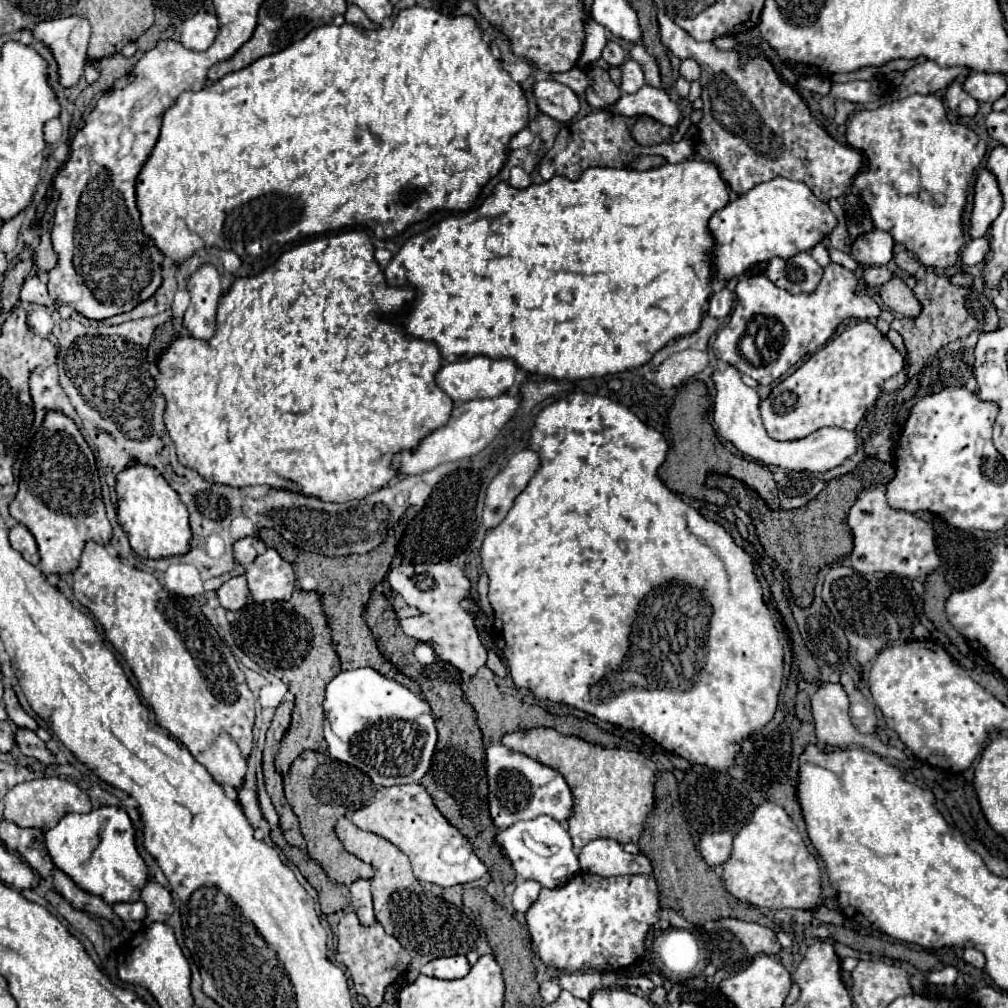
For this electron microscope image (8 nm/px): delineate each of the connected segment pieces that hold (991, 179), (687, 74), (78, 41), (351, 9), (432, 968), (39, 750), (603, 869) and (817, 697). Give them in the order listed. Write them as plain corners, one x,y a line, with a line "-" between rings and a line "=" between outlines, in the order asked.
982,168
974,186
974,210
970,218
972,238
986,236
992,222
998,218
1002,204
1004,204
1004,198
998,188
996,176
988,168
=
684,60
682,64
680,64
680,74
682,74
682,78
686,78
688,82
694,82
694,80
698,80
700,78
700,66
694,62
694,60
=
82,16
46,20
30,32
52,52
58,64
58,82
62,86
78,84
84,70
86,48
90,40
88,20
=
348,6
348,12
344,14
344,18
348,24
358,24
366,30
378,30
380,28
380,24
374,24
358,6
=
448,956
448,958
436,958
428,962
422,968
422,974
442,978
442,980
454,980
454,978
464,978
470,970
470,964
466,956
=
18,730
18,732
16,732
16,746
20,748
22,754
36,758
36,760
38,760
40,764
44,764
44,766
56,764
54,754
46,748
46,744
44,744
44,742
38,738
38,734
32,732
32,730
=
596,838
588,842
580,850
578,858
584,872
600,876
652,874
652,864
644,854
628,854
616,840
610,838
=
820,682
812,696
812,714
818,742
836,744
846,748
848,744
868,746
868,748
886,748
878,744
878,738
864,736
852,728
848,714
848,696
840,684

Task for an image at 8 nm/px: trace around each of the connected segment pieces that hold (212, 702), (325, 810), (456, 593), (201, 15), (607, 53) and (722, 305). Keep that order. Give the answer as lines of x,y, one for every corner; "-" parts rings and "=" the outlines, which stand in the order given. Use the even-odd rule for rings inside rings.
96,542
86,544
80,566
72,572
72,580
76,598
98,618
106,638
132,668
132,674
138,680
140,692
152,708
156,722
168,728
170,734
192,752
192,756
212,774
218,784
240,788
244,784
246,762
254,746
252,728
256,698
250,692
230,648
220,640
218,632
200,612
200,608
190,600
164,590
154,574
142,572
134,566
124,566
120,558
106,550
106,546
-
106,592
116,596
114,606
102,602
=
312,750
302,752
292,762
290,772
284,776
286,800
300,820
300,830
308,842
308,854
324,868
324,872
332,880
346,886
360,878
364,862
344,850
342,842
334,832
334,824
340,816
354,812
364,804
364,778
366,782
370,782
370,778
356,766
350,766
346,762
330,758
328,754
=
436,562
436,564
402,564
398,568
392,568
388,574
390,586
404,598
408,606
414,606
422,612
422,632
410,632
410,634
422,634
422,636
410,636
420,642
434,642
434,652
454,664
460,672
466,672
470,676
476,674
480,666
486,664
488,650
482,646
480,636
476,632
472,616
460,606
460,602
470,592
470,580
464,574
464,570
450,562
=
198,12
184,22
180,42
188,50
202,52
210,48
210,44
216,38
216,32
218,32
218,16
212,12
=
608,40
606,48
602,50
602,58
610,64
610,66
620,66
624,62
624,50
620,48
620,44
616,44
614,40
=
722,288
710,296
708,314
712,318
726,318
730,314
730,310
732,310
732,294
728,288

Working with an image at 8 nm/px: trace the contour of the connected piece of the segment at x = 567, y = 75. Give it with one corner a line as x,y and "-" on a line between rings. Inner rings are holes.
572,68
572,70
568,70
568,72
556,72
556,74
552,74
552,80
560,82
560,84
566,84
566,86
572,88
576,94
582,94
582,92
588,88
588,84
592,84
592,82
588,80
588,76
586,76
580,68

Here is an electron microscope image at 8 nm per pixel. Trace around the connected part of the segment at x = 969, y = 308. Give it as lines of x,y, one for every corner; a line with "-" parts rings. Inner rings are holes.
900,250
894,256
894,262
898,268
906,270
906,272
914,272
914,278
918,280
914,294
922,304
922,312
916,318
896,318
890,328
894,328
896,332
902,334
908,356
910,356
910,368
908,368
908,376
918,374
924,364
928,362
928,358
932,354
936,354
940,348
948,346
954,340
966,338
972,332
992,332
998,328
998,314
996,308
992,306
992,302
978,290
974,288
960,288
948,282
946,276
934,274
932,270
926,270
916,258
912,258
906,250

